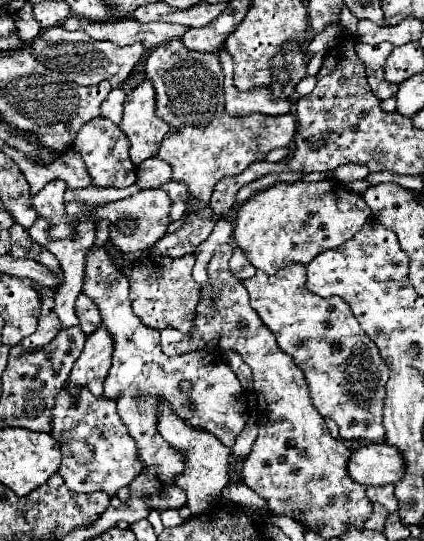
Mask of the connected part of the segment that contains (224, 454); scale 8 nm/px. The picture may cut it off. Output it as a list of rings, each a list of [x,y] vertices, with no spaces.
[[[160,402],[160,416],[158,416],[158,430],[164,440],[170,442],[170,446],[178,448],[186,456],[186,468],[182,476],[178,476],[178,484],[188,494],[188,508],[192,510],[192,516],[200,516],[210,510],[210,506],[220,498],[220,488],[226,486],[232,480],[230,472],[230,456],[232,450],[222,446],[220,440],[216,440],[210,432],[198,430],[182,422],[166,404]]]

